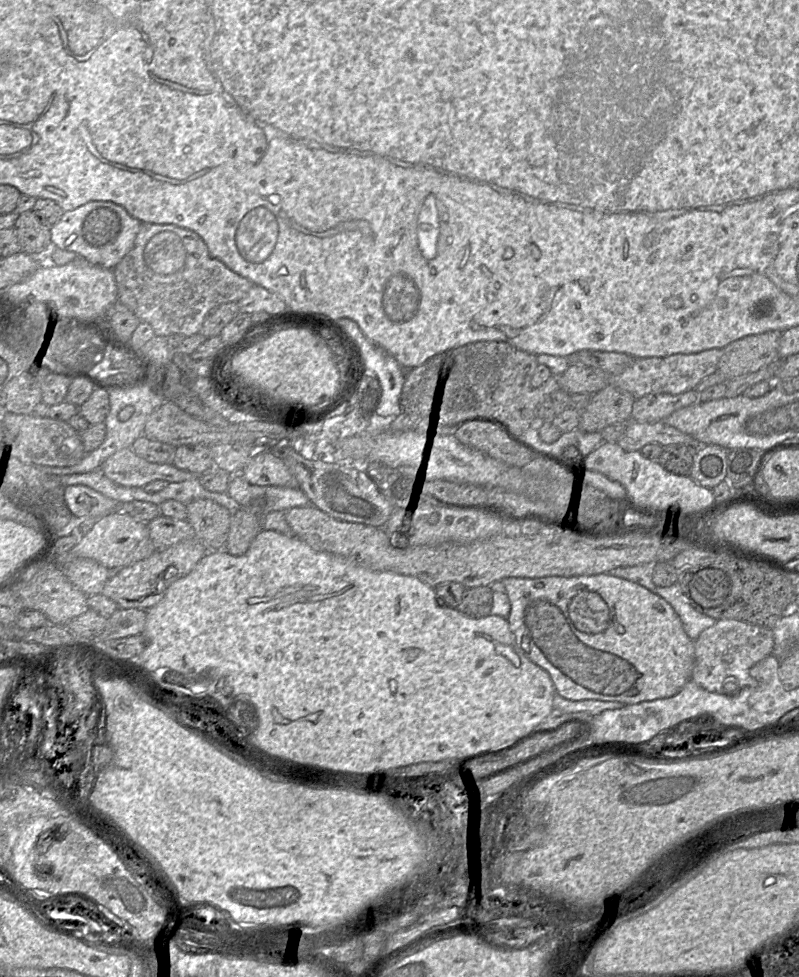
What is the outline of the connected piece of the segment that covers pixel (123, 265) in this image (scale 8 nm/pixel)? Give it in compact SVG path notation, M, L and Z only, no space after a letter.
M141 223L133 248L112 271L117 301L149 323L159 336L199 333L209 311L226 302L238 302L254 285L211 257L198 234L172 224Z

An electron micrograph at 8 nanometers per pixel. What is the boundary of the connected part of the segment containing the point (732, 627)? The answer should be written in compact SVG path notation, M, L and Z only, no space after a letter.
M736 619L717 620L695 640L695 664L691 680L710 692L736 695L749 684L749 669L772 654L773 647L774 638L770 628Z

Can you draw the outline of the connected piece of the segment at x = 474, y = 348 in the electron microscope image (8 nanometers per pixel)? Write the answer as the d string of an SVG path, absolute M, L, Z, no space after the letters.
M499 341L472 343L447 353L438 353L423 364L408 369L400 394L401 412L419 417L423 421L436 421L450 426L460 426L473 419L495 421L511 436L520 438L536 418L539 405L548 395L561 388L560 376L553 374L541 386L532 386L531 378L537 363L535 354Z

